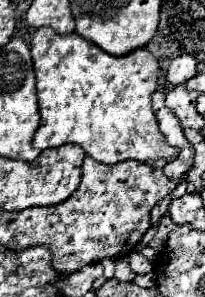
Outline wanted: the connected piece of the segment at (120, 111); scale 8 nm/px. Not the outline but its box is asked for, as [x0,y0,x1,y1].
[30,29,178,165]

